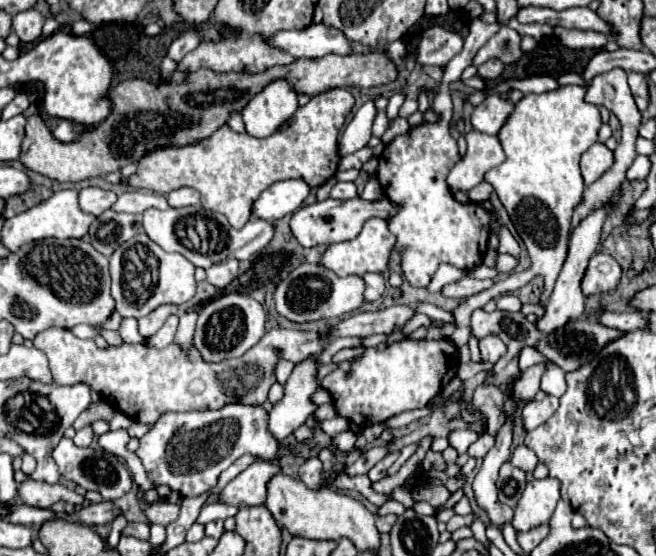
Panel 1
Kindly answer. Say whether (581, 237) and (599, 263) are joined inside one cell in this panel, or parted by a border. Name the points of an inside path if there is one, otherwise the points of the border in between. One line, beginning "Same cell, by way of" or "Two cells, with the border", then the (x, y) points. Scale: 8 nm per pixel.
Two cells, with the border (585, 297), (581, 289), (581, 281), (583, 281), (584, 272), (587, 270), (590, 258), (599, 251)

